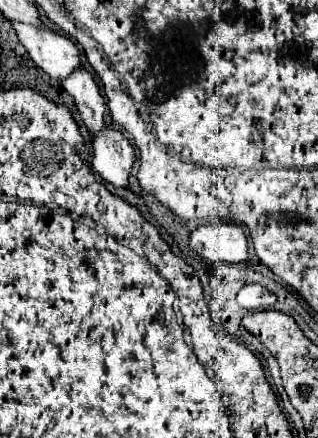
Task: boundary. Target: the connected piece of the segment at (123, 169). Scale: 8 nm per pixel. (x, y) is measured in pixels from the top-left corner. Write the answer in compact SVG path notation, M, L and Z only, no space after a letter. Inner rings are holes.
M114 128L102 130L102 134L92 138L94 148L94 170L102 180L116 188L128 188L128 178L134 166L134 148L130 142Z

